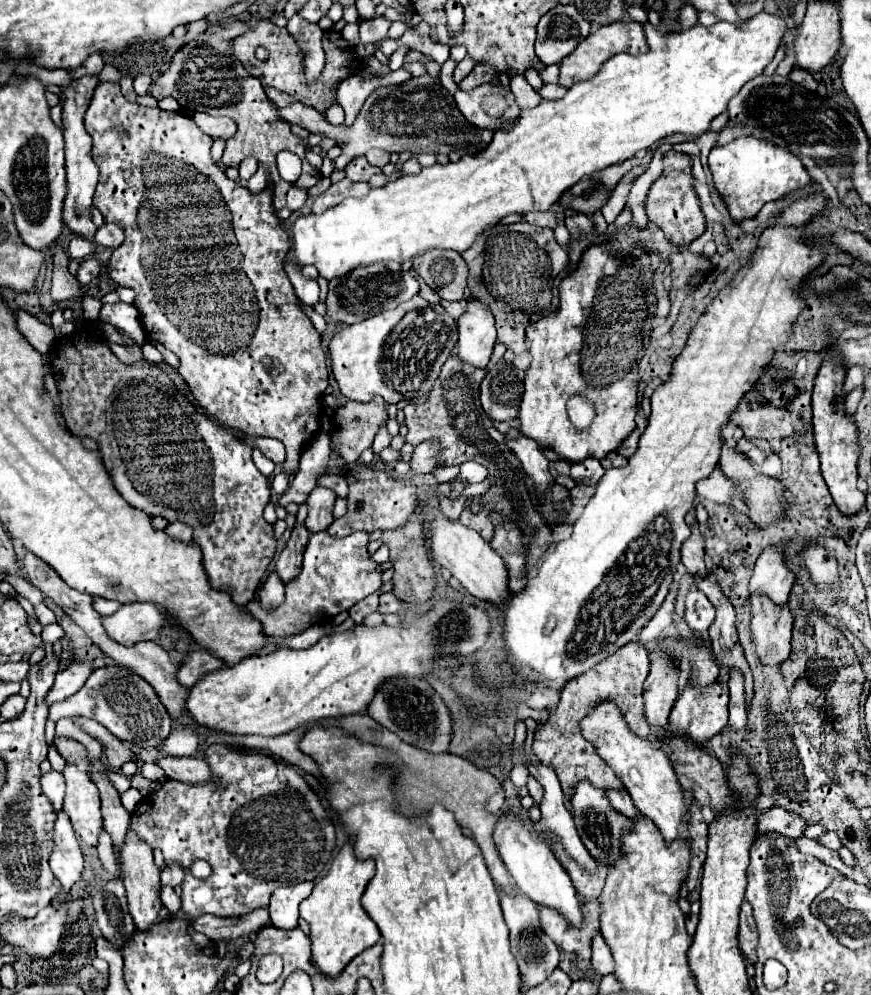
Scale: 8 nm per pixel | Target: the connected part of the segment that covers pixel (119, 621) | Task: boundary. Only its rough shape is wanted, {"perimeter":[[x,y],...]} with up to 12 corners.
{"perimeter":[[149,602],[103,616],[107,634],[123,646],[155,640],[165,616]]}

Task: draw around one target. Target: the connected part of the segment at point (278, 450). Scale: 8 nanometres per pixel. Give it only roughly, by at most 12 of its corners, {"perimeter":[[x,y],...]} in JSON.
{"perimeter":[[247,438],[275,464],[285,462],[285,446],[271,438]]}

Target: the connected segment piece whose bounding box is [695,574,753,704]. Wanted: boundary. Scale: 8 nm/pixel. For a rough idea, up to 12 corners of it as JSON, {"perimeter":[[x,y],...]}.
{"perimeter":[[715,574],[695,576],[695,586],[717,610],[709,630],[717,660],[745,676],[747,704],[753,678],[737,640],[735,610]]}

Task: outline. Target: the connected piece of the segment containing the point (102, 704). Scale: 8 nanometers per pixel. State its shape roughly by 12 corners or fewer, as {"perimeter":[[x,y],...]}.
{"perimeter":[[123,666],[91,672],[49,718],[85,716],[123,742],[159,746],[171,718]]}

